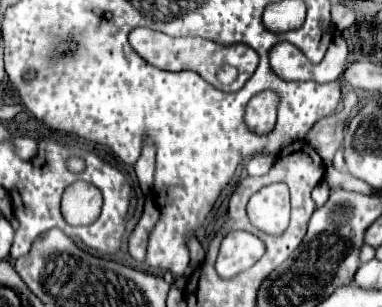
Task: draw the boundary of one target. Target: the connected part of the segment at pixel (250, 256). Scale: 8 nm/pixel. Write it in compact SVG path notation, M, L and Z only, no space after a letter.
M230 231L222 240L215 269L222 279L236 276L266 253L264 241L248 231Z

